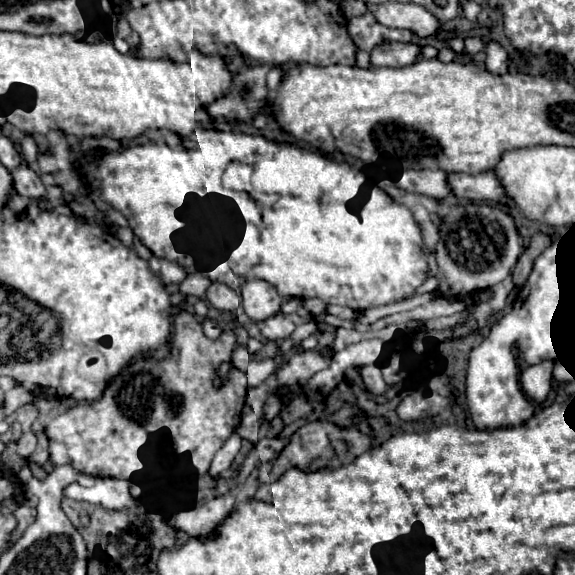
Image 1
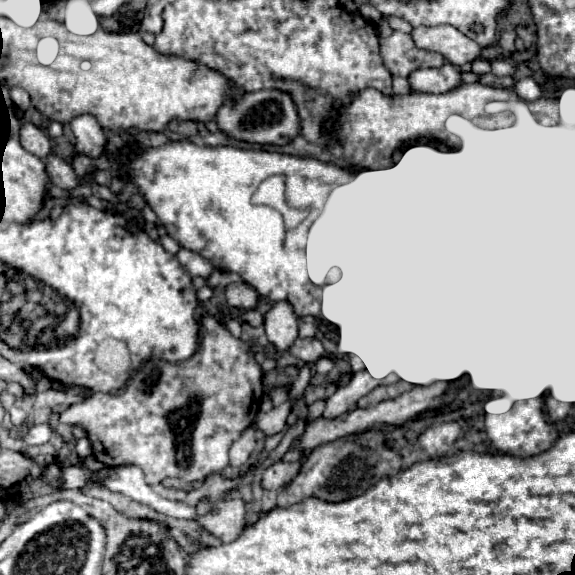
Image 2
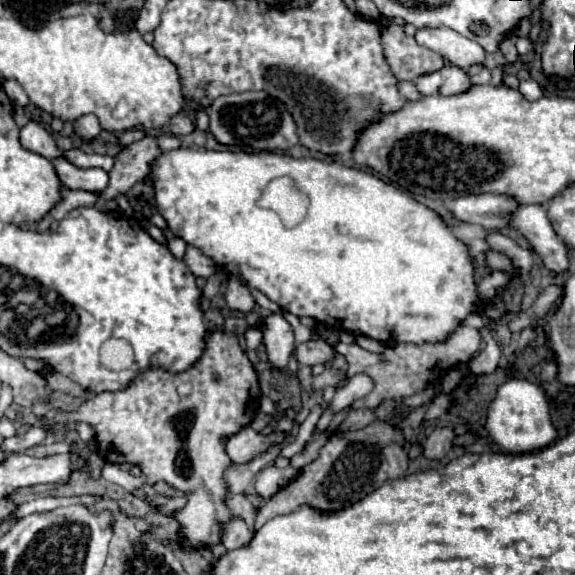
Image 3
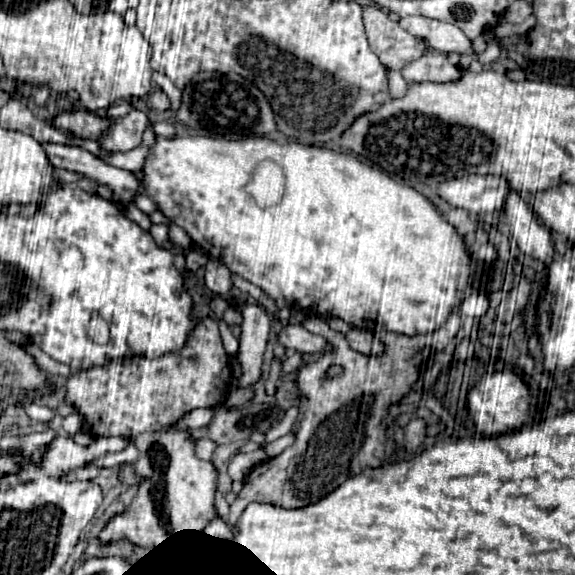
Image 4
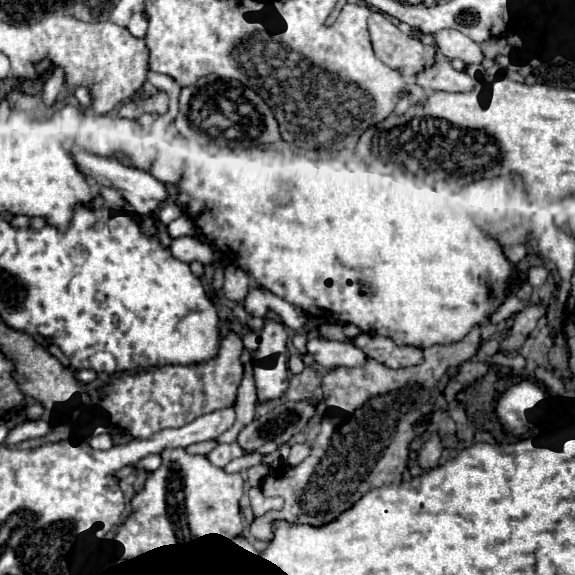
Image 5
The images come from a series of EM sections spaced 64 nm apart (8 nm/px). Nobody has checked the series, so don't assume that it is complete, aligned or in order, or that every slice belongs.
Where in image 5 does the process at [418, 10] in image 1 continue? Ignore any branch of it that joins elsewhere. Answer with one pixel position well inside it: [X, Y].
[454, 45]

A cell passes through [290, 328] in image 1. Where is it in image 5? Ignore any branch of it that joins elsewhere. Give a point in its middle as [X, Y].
[330, 355]

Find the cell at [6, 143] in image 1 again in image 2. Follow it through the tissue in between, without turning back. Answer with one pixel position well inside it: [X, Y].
[33, 139]

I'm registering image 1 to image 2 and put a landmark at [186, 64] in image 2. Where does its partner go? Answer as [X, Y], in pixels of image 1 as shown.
[159, 71]

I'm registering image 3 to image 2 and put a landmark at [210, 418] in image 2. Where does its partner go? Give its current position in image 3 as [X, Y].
[210, 418]

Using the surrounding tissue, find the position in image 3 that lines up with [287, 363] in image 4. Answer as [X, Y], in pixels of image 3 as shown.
[311, 381]

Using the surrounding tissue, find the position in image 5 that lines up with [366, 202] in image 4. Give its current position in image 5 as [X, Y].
[384, 207]

